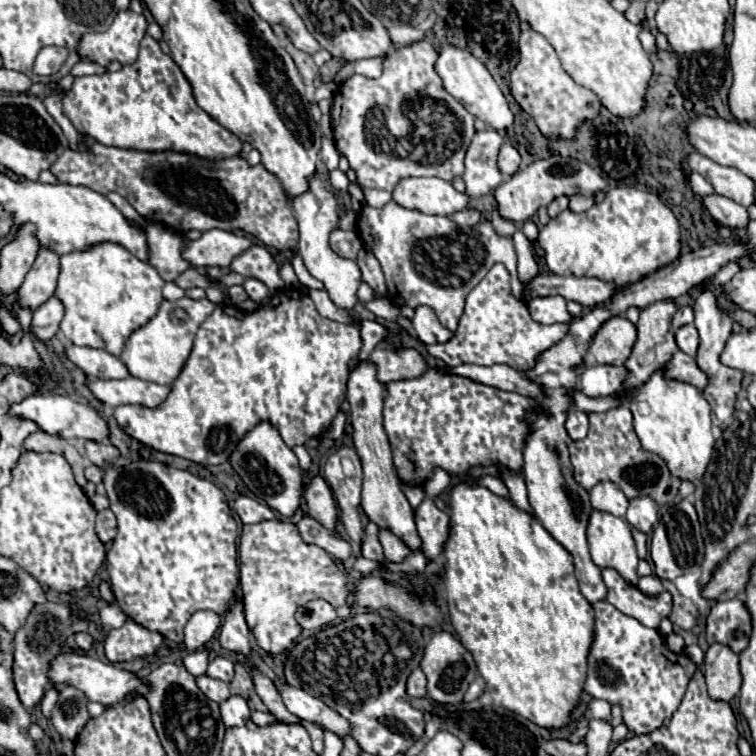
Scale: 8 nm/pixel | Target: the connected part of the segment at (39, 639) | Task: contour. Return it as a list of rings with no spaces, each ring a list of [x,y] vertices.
[[[47,601],[43,605],[33,607],[29,619],[25,621],[25,627],[21,627],[21,631],[17,631],[13,637],[13,679],[19,699],[27,709],[35,707],[43,699],[45,687],[49,683],[47,679],[49,659],[53,659],[53,655],[59,655],[63,651],[71,635],[75,635],[77,631],[87,631],[87,627],[89,627],[87,617],[75,619],[71,609],[61,603]]]

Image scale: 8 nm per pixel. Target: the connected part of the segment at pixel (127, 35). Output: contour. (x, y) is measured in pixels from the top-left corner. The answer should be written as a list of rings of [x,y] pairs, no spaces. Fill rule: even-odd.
[[[131,9],[119,11],[113,19],[113,27],[105,33],[85,33],[77,43],[77,53],[81,61],[91,61],[101,67],[107,67],[111,61],[129,65],[137,59],[145,27],[147,21],[143,15]]]

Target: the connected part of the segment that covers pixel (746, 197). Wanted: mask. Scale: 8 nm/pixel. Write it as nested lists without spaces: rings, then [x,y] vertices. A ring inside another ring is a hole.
[[[701,153],[689,155],[689,167],[701,173],[715,187],[717,195],[733,199],[743,207],[755,203],[755,181],[743,175],[741,171],[737,171],[735,167],[719,165]]]

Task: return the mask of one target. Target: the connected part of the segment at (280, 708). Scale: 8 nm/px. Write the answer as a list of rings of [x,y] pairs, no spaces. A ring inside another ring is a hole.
[[[251,667],[251,677],[253,677],[253,685],[255,685],[257,695],[269,707],[269,711],[277,717],[277,721],[283,721],[283,723],[299,723],[297,715],[293,715],[293,713],[287,711],[287,707],[283,705],[283,699],[279,695],[275,683],[267,675],[263,675],[257,667]]]

